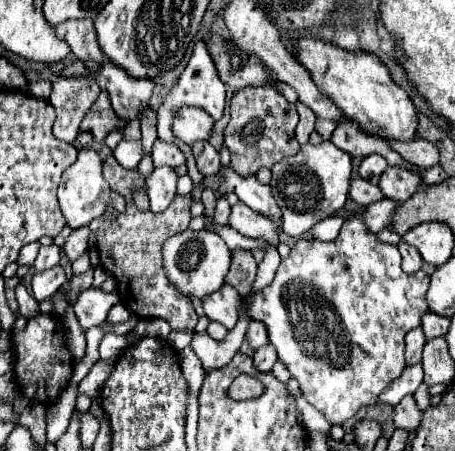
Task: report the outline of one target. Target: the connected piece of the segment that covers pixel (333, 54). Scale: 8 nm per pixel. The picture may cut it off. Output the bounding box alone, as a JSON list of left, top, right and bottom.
[297,37,417,143]

